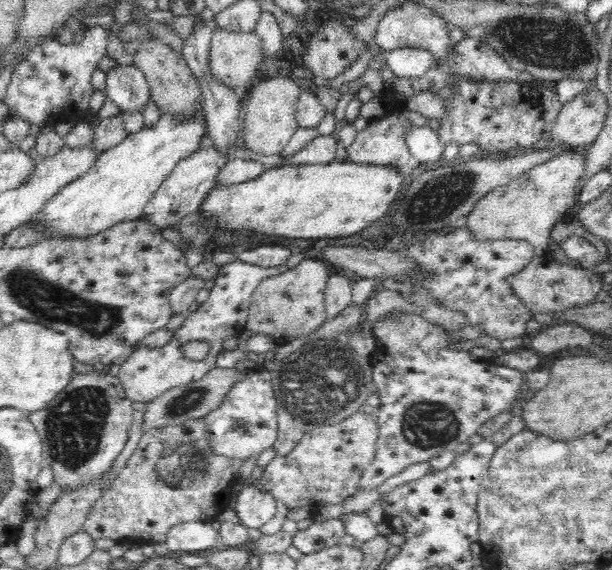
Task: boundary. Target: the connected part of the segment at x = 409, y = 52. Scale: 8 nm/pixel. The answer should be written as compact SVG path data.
M405 46L387 53L387 67L396 77L418 78L434 65L433 54L426 49Z

